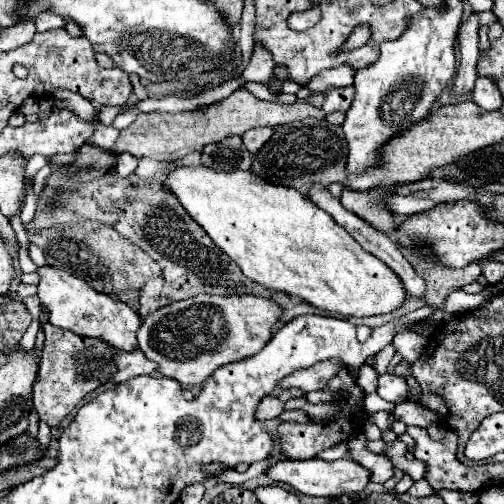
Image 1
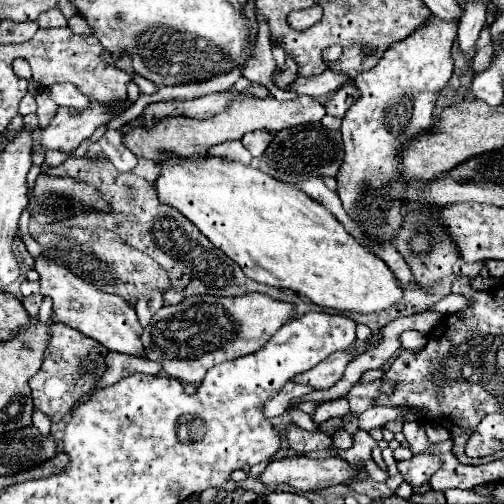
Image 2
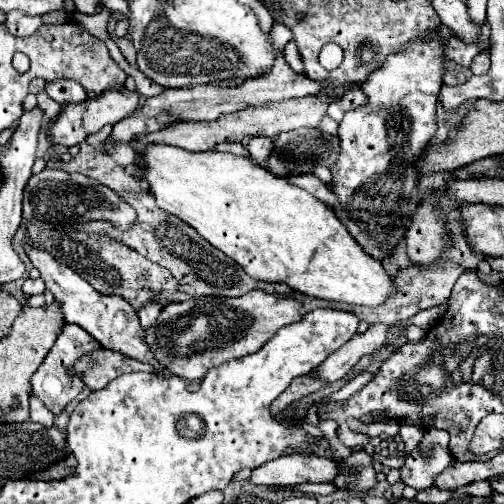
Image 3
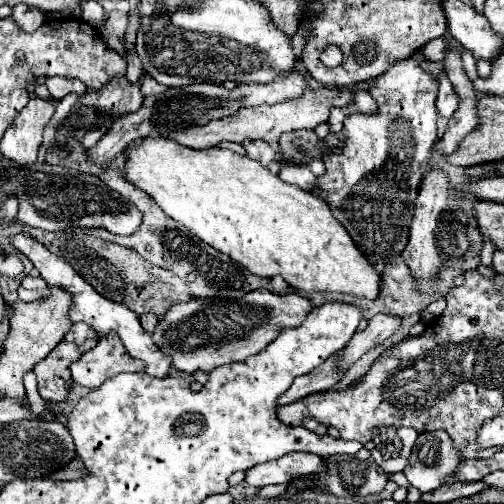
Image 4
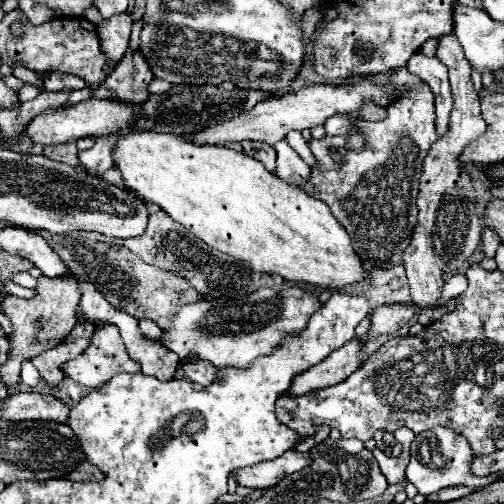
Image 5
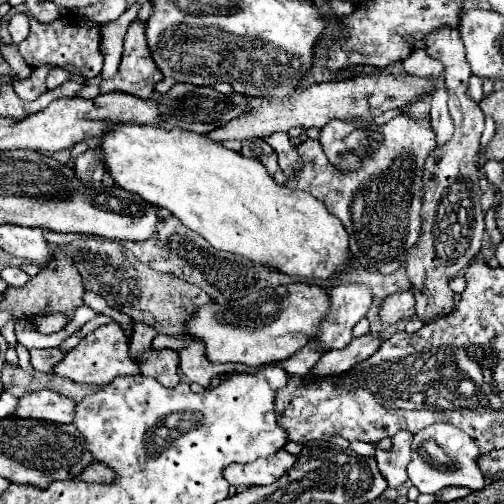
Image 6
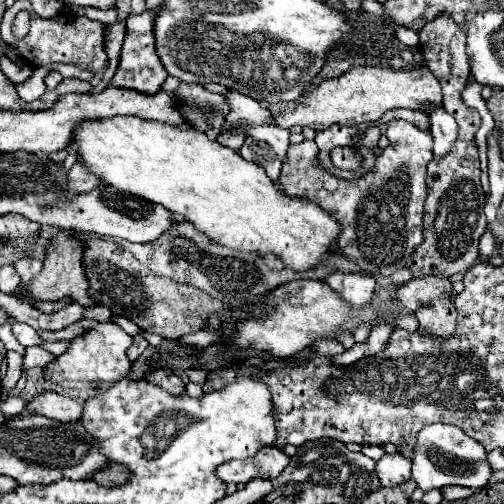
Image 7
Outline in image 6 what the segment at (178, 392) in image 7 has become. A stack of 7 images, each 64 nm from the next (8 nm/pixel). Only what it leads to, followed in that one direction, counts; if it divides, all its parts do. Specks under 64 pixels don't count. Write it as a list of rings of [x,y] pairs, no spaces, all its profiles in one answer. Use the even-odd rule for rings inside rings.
[[[148,350],[136,360],[140,364],[142,376],[150,376],[166,388],[180,384],[178,354],[174,350]]]

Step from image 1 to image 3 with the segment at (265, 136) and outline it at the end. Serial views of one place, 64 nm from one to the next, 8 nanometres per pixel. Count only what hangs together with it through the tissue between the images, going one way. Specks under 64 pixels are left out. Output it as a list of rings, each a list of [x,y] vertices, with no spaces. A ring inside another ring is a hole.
[[[246,136],[242,140],[242,146],[250,152],[250,158],[256,160],[260,166],[266,164],[268,156],[272,154],[272,138],[266,138],[266,136]]]

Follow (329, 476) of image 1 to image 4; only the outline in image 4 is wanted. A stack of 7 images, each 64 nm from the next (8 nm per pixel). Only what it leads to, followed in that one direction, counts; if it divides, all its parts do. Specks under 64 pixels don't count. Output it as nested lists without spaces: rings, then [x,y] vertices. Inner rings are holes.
[[[292,452],[280,460],[270,460],[246,470],[244,482],[248,486],[262,488],[268,484],[284,484],[296,476],[308,476],[324,470],[326,466],[320,456],[312,456],[310,452]]]

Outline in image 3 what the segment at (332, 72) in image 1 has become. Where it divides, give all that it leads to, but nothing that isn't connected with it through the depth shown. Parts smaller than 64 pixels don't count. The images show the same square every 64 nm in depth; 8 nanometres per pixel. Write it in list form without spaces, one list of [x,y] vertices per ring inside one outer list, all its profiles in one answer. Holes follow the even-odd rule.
[[[274,22],[271,30],[272,44],[278,52],[283,52],[286,44],[292,40],[291,29],[286,24]],[[278,58],[268,76],[246,80],[244,84],[240,84],[236,88],[216,88],[212,84],[198,84],[198,86],[192,86],[192,88],[178,88],[178,90],[168,88],[162,94],[158,94],[154,98],[148,98],[144,102],[144,106],[140,110],[136,110],[134,114],[116,122],[114,128],[112,128],[112,134],[110,134],[110,142],[112,144],[128,144],[136,136],[158,132],[166,126],[176,124],[176,122],[216,120],[222,114],[238,112],[238,110],[248,108],[248,106],[260,106],[260,104],[266,104],[266,102],[280,102],[280,100],[288,100],[288,98],[304,98],[304,96],[310,96],[310,94],[320,94],[322,88],[326,88],[324,82],[316,82],[316,80],[310,80],[308,76],[304,76],[304,74],[296,74],[286,64],[284,58]]]

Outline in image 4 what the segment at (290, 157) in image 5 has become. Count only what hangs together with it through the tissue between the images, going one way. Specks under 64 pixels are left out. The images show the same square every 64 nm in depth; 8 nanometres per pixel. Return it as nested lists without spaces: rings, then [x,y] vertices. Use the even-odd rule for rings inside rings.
[[[282,160],[278,176],[288,184],[300,186],[302,190],[312,190],[316,186],[316,176],[312,174],[310,166],[306,166],[306,164],[292,164],[292,162]]]

